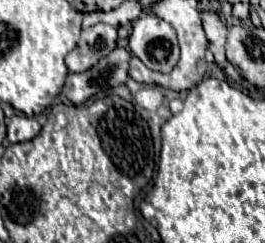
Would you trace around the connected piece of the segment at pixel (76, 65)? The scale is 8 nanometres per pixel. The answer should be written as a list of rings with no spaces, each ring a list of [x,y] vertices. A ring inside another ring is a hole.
[[[94,24],[82,30],[82,36],[74,50],[66,56],[70,72],[84,72],[92,68],[100,58],[108,56],[116,48],[116,28],[108,24]]]

